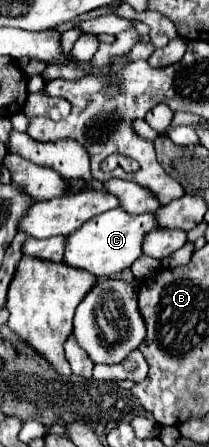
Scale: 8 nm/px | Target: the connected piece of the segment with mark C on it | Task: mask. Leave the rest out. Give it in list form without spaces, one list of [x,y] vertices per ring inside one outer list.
[[[120,207],[110,209],[90,219],[90,223],[84,223],[82,227],[78,227],[74,235],[68,235],[64,263],[74,269],[84,269],[96,277],[112,277],[114,273],[130,267],[142,255],[142,239],[150,229],[156,229],[156,227],[158,225],[152,213],[130,215]]]

